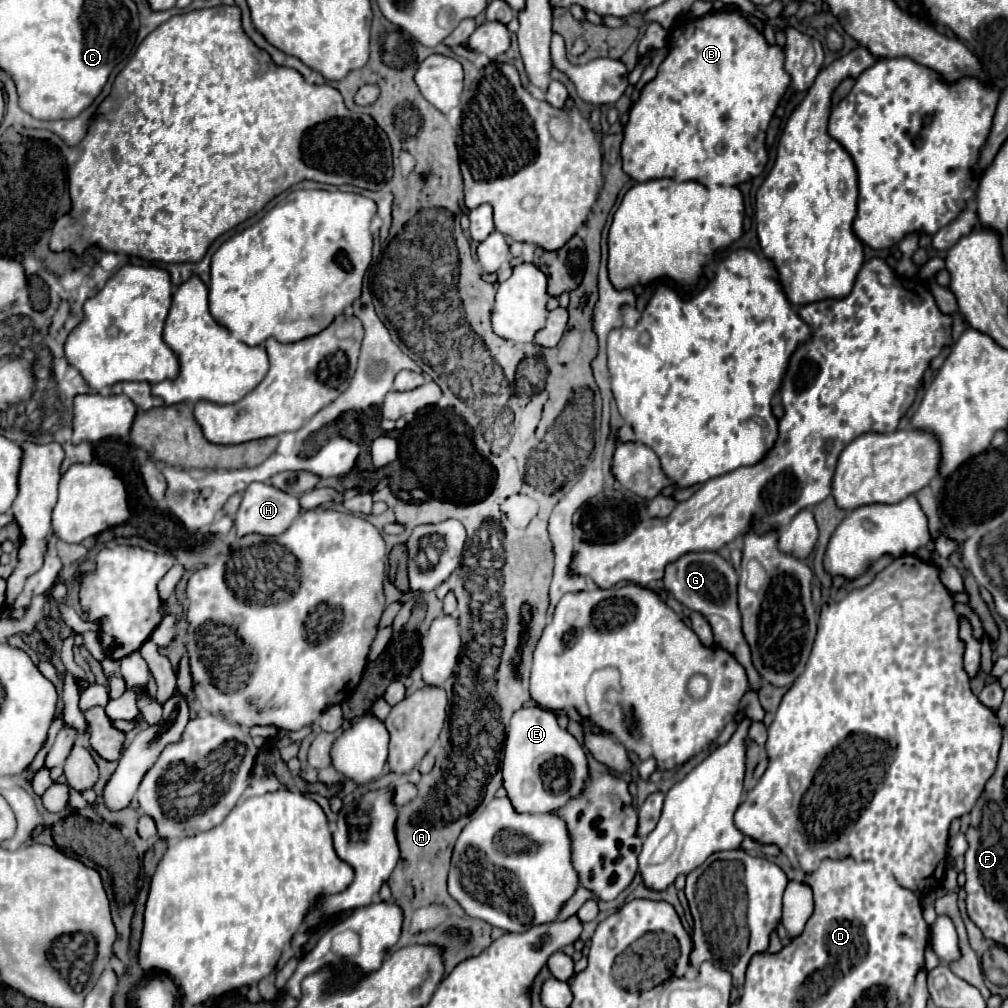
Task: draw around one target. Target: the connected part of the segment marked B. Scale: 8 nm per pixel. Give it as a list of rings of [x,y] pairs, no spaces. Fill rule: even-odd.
[[[729,4],[717,12],[707,12],[701,18],[691,18],[689,14],[683,14],[675,20],[675,24],[669,28],[669,40],[667,40],[667,56],[665,60],[659,64],[657,76],[647,82],[641,88],[641,94],[635,102],[631,102],[629,108],[629,120],[623,132],[623,144],[621,144],[621,158],[623,158],[623,170],[637,182],[647,182],[647,180],[655,180],[655,178],[673,178],[673,180],[695,180],[701,182],[703,186],[711,188],[711,186],[737,186],[741,182],[747,182],[755,176],[759,176],[767,164],[767,150],[765,150],[765,130],[773,118],[773,112],[779,106],[781,96],[785,94],[785,90],[791,84],[789,74],[783,68],[785,62],[785,50],[779,44],[767,44],[765,36],[743,16],[743,12]]]

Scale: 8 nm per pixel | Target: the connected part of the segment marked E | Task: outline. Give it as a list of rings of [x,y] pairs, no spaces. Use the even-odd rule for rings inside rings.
[[[539,706],[519,708],[513,714],[507,736],[505,736],[505,744],[503,744],[501,774],[503,774],[503,788],[507,790],[507,796],[519,814],[521,812],[555,814],[561,806],[565,806],[565,802],[569,802],[569,798],[577,798],[577,794],[581,794],[581,790],[585,788],[585,782],[591,778],[583,746],[577,742],[575,736],[559,728],[557,718],[551,710],[545,710]],[[553,756],[561,756],[569,764],[573,764],[573,774],[569,774],[569,788],[557,794],[547,790],[541,780],[541,760],[547,760]]]

